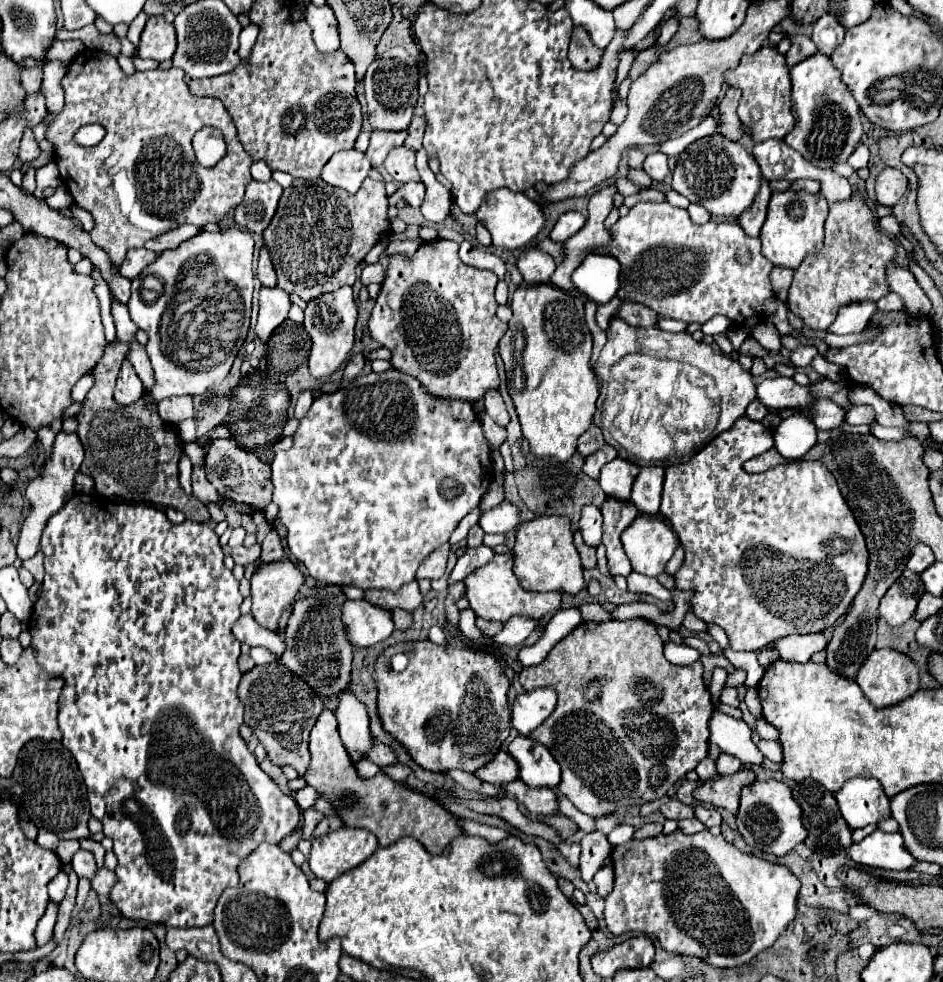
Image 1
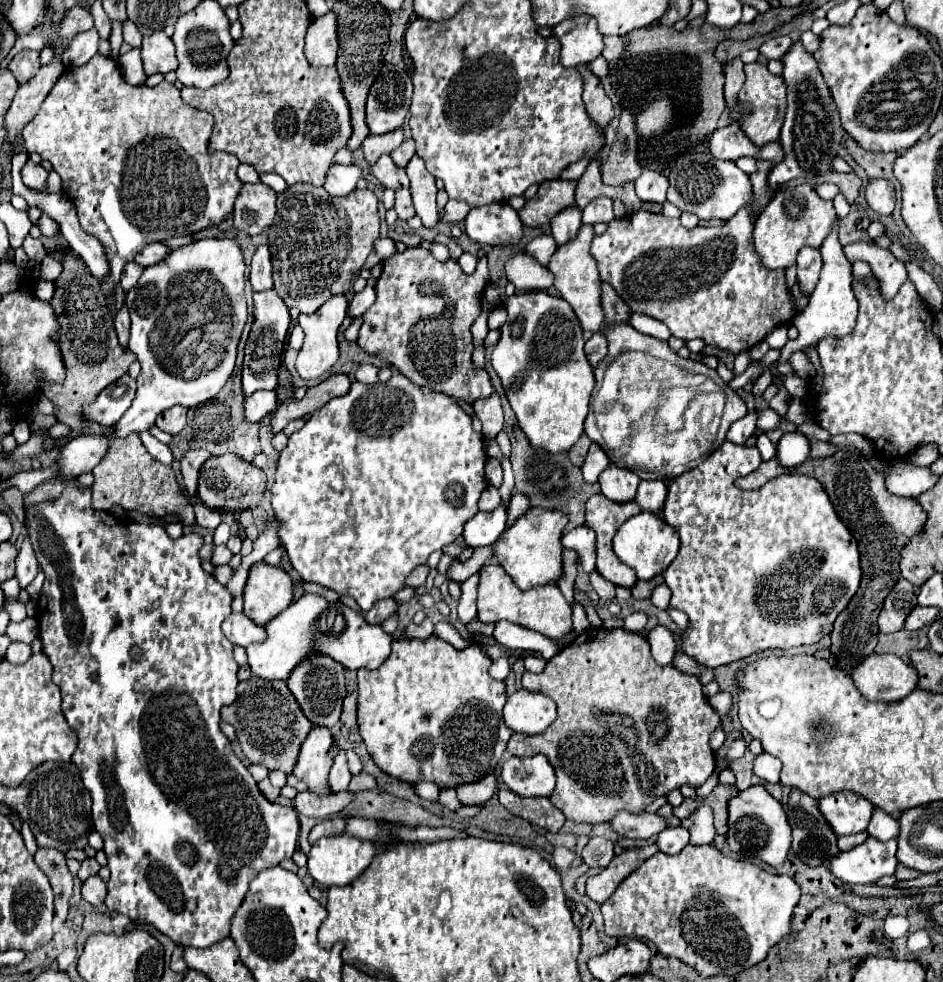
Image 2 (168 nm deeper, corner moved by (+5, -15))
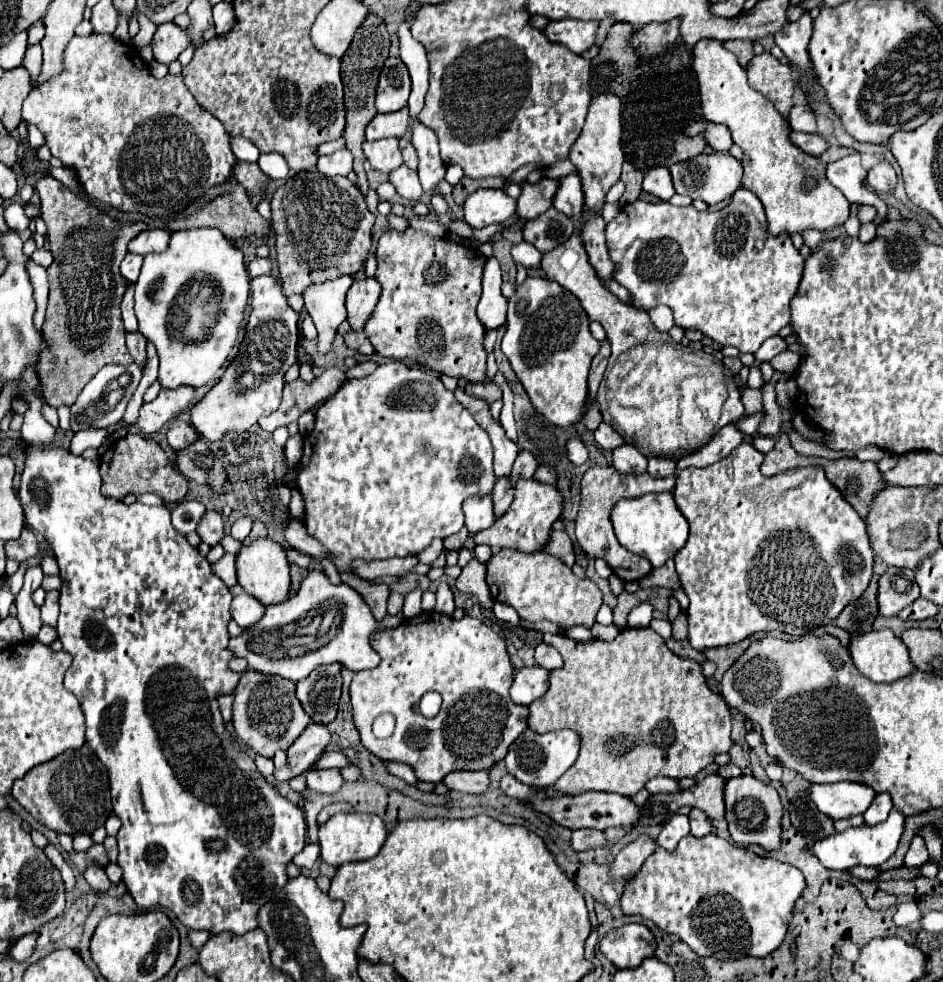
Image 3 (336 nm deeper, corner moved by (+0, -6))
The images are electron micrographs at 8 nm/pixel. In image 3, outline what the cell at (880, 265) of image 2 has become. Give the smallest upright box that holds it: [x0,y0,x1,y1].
[859,222,877,242]

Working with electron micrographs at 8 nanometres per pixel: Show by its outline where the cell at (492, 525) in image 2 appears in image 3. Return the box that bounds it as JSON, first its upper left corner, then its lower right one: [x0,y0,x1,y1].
[463,496,495,532]

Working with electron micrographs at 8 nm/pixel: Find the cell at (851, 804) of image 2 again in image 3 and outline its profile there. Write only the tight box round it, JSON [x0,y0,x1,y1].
[809,782,875,820]

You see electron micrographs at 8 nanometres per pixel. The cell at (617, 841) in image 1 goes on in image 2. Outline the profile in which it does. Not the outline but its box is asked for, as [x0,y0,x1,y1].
[582,837,614,867]

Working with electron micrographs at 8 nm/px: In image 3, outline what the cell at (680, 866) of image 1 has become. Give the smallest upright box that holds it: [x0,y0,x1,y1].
[621,834,805,960]

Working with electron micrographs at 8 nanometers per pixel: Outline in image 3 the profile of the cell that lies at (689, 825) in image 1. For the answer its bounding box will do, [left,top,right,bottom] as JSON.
[657,814,689,850]

